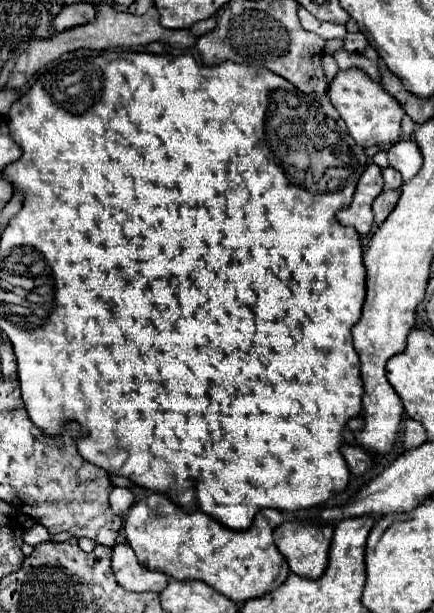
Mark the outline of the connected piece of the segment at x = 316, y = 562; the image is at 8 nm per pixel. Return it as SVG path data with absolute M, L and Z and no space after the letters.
M297 520L295 524L281 524L273 530L275 546L285 556L291 572L307 578L319 578L325 572L331 538L331 524Z

